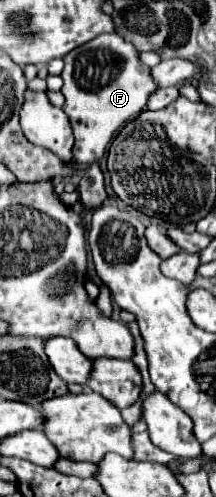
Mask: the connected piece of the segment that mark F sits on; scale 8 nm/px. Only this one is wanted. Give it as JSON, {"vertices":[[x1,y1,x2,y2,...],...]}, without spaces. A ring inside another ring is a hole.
{"vertices":[[117,33,99,35,75,51,69,51,63,61,65,69,61,73,61,93,65,95,63,111,69,115,75,133,73,159,77,163,91,165,103,157,117,129,123,127,129,119,135,119,141,109,147,109,149,93,157,89,157,83,153,83,149,67,139,61,139,51],[113,65,117,71,113,71]]}

